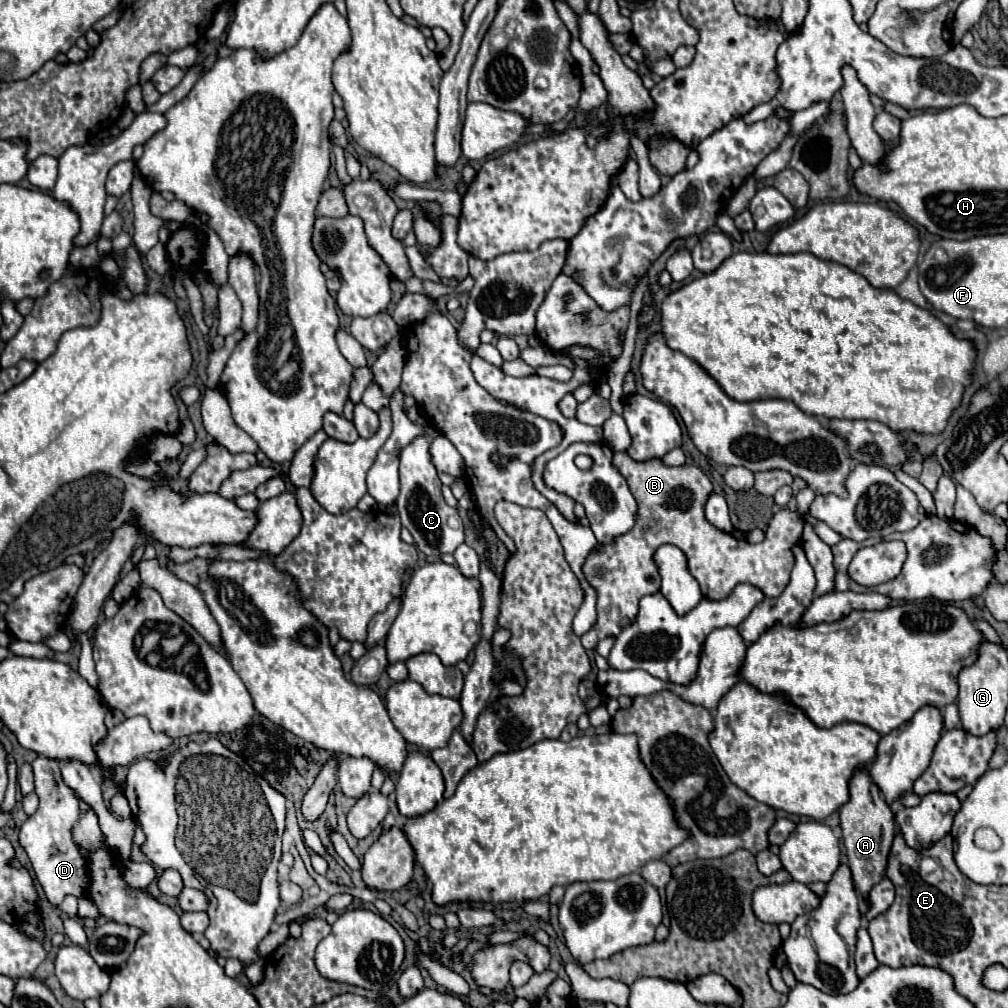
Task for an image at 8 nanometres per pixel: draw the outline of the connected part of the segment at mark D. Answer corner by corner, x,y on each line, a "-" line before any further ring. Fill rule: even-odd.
37,757
33,761
33,773
35,773
35,793
39,795
39,809
35,815
31,815
21,831
19,831
19,843
27,851
33,871
45,891
45,897
51,905
59,907
65,895
81,897
87,889
89,877
85,873
85,859
81,857
77,845
73,845
71,829
79,819
79,799
75,793
63,783
59,761

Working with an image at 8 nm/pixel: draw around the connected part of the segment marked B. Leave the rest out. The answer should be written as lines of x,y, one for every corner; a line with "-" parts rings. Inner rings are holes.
615,453
613,467
629,483
637,501
637,515
633,529
611,543
593,549
583,563
583,575
597,591
597,621
581,637
583,643
589,643
591,651
603,637
617,637
635,621
641,597
659,591
661,577
653,565
653,553
663,543
679,545
687,557
689,572
698,581
701,593
707,599
725,599
739,583
755,585
765,593
765,597
779,597
783,593
795,561
793,547
801,543
803,535
803,519
797,511
787,507
779,509
769,521
765,541
753,545
717,529
705,519
703,507
713,493
713,485
697,465
667,467
661,459
639,463
627,453
-
599,559
603,559
603,577
597,577
595,573
595,567
601,563

